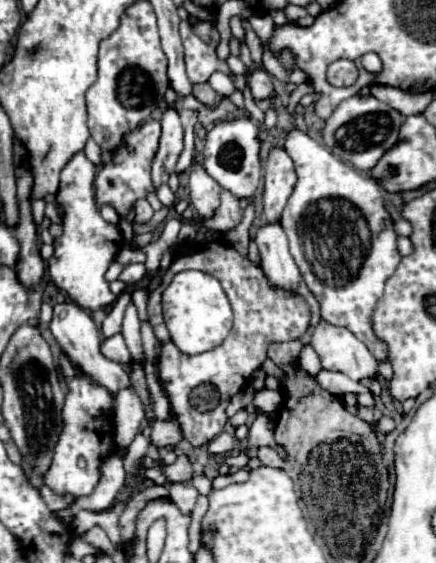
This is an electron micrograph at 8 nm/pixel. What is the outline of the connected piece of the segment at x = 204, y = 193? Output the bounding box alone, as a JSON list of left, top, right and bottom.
[190,162,222,222]

